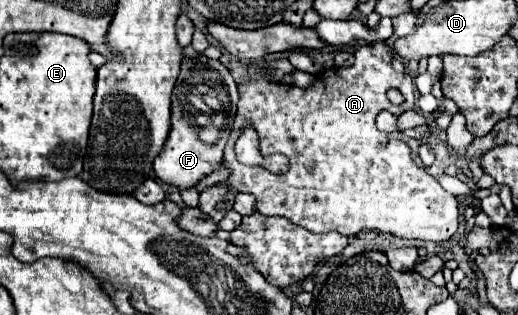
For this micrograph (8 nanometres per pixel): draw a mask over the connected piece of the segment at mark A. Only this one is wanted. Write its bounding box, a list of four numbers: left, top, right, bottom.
[221,42,459,242]

